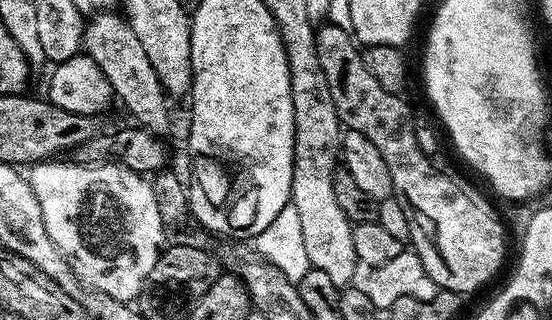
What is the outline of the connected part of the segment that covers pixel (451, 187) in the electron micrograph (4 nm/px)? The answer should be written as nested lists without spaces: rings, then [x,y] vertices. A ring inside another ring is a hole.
[[[324,23],[321,29],[319,26],[315,30],[314,42],[317,67],[324,79],[324,86],[328,88],[341,126],[345,130],[353,129],[366,135],[366,139],[378,147],[378,155],[382,155],[390,173],[395,199],[402,211],[406,211],[411,248],[419,255],[422,267],[426,267],[430,279],[434,279],[436,286],[449,293],[467,295],[482,288],[504,265],[504,225],[495,207],[478,190],[459,185],[454,178],[447,177],[442,170],[432,166],[431,159],[424,154],[416,138],[416,129],[412,126],[412,117],[408,114],[408,105],[403,101],[403,96],[386,91],[374,79],[374,75],[366,71],[361,50],[350,40],[349,30],[345,26]]]

